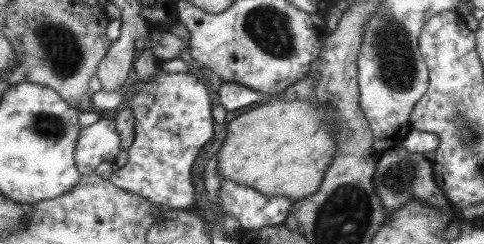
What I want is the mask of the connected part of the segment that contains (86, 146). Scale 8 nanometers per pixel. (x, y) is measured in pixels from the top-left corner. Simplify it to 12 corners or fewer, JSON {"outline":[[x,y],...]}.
{"outline":[[112,114],[82,128],[77,169],[114,163],[122,137]]}

